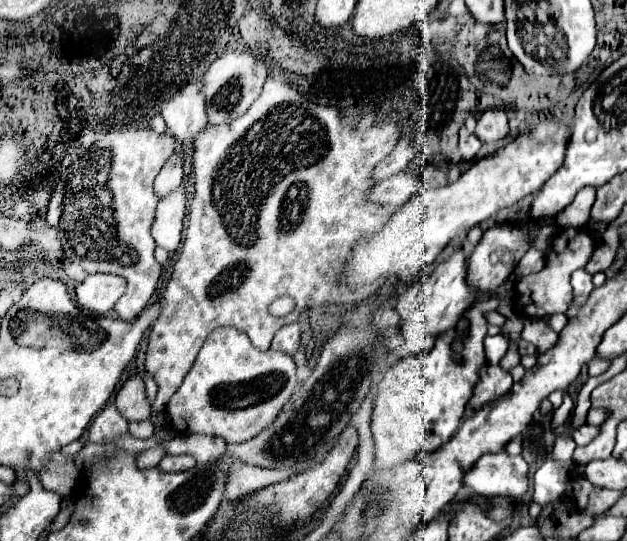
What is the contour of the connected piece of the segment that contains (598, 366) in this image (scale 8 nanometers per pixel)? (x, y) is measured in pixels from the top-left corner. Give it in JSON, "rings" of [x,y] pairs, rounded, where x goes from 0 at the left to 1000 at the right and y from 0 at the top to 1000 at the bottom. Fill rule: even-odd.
{"rings":[[[944,662],[938,669],[938,695],[957,695],[970,684],[973,677],[973,665],[954,665],[954,662]]]}

